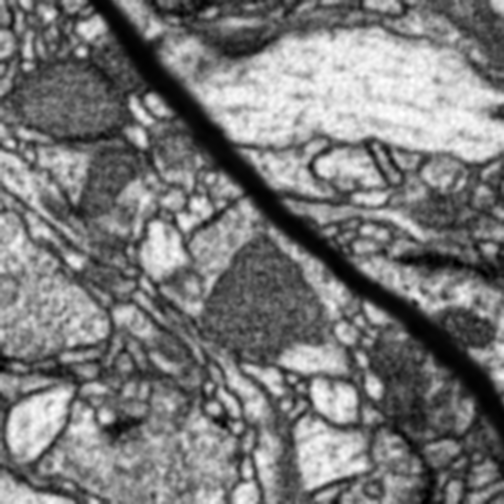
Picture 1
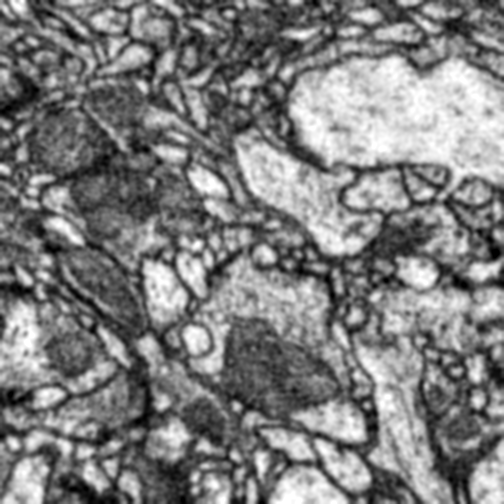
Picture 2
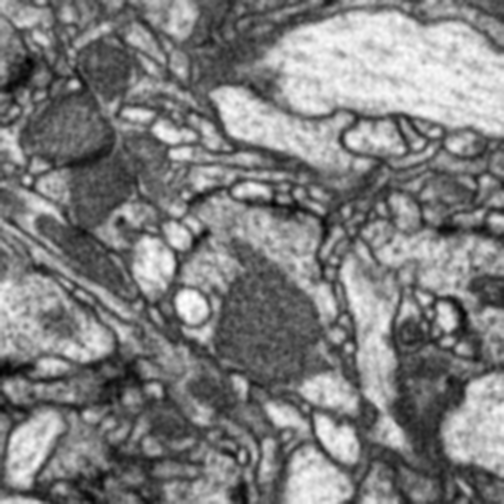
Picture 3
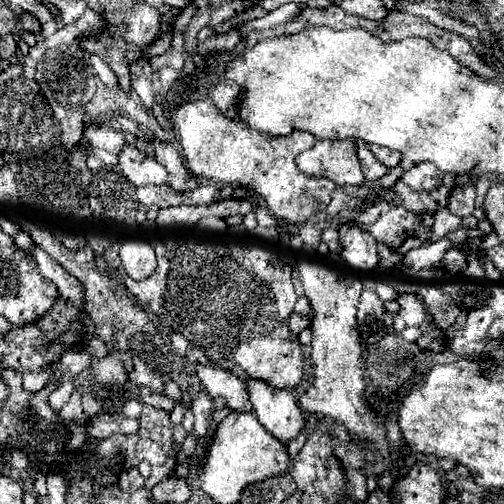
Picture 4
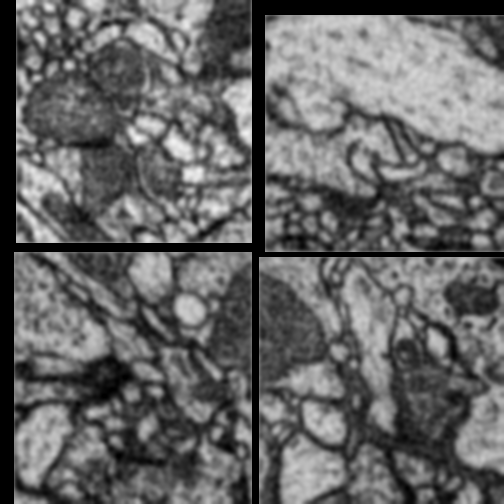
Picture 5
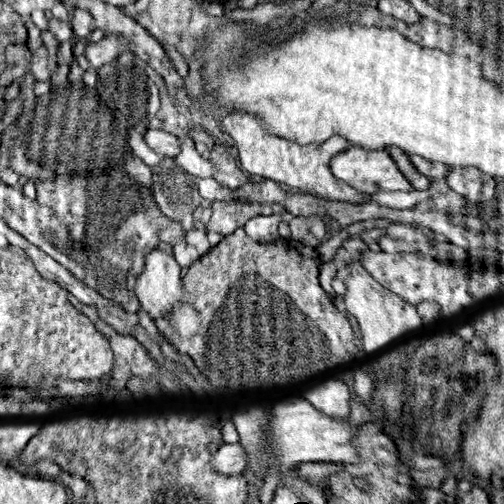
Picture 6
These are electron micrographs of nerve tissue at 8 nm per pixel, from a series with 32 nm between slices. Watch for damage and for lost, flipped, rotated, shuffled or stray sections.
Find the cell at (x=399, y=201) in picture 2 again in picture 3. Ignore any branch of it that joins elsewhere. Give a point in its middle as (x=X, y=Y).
(x=381, y=138)

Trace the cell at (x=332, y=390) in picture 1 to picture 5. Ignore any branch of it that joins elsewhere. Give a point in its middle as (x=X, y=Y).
(x=328, y=422)

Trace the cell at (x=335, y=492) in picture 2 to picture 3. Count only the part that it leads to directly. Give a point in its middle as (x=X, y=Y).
(x=312, y=484)

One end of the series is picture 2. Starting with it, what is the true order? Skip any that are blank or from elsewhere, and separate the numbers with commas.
2, 4, 3, 5, 6, 1

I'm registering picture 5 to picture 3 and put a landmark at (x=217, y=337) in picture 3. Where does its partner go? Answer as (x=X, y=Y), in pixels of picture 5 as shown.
(x=216, y=337)

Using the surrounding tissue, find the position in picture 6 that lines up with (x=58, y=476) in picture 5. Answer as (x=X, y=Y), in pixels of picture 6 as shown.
(x=33, y=451)

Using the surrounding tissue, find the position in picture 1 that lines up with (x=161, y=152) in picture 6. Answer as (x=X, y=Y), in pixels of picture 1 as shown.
(x=161, y=114)

